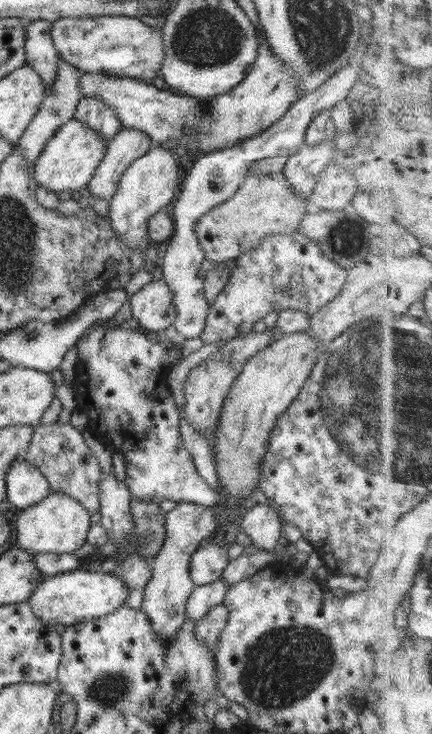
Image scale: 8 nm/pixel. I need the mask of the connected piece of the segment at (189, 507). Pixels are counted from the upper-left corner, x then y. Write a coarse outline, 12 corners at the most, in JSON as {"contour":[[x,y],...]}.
{"contour":[[178,502],[151,561],[140,611],[176,637],[196,586],[190,559],[219,530],[211,508]]}

